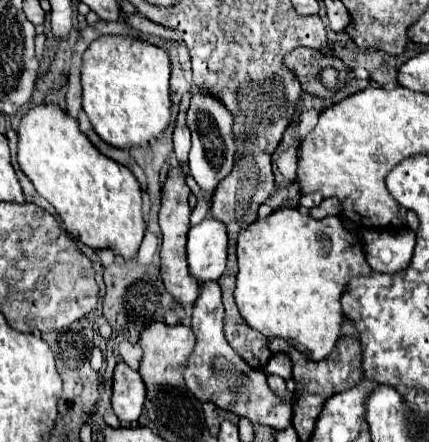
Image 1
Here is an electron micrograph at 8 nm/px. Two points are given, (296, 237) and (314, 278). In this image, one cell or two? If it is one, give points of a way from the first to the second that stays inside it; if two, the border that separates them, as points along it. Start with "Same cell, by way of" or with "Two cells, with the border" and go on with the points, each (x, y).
Same cell, by way of (304, 257)

